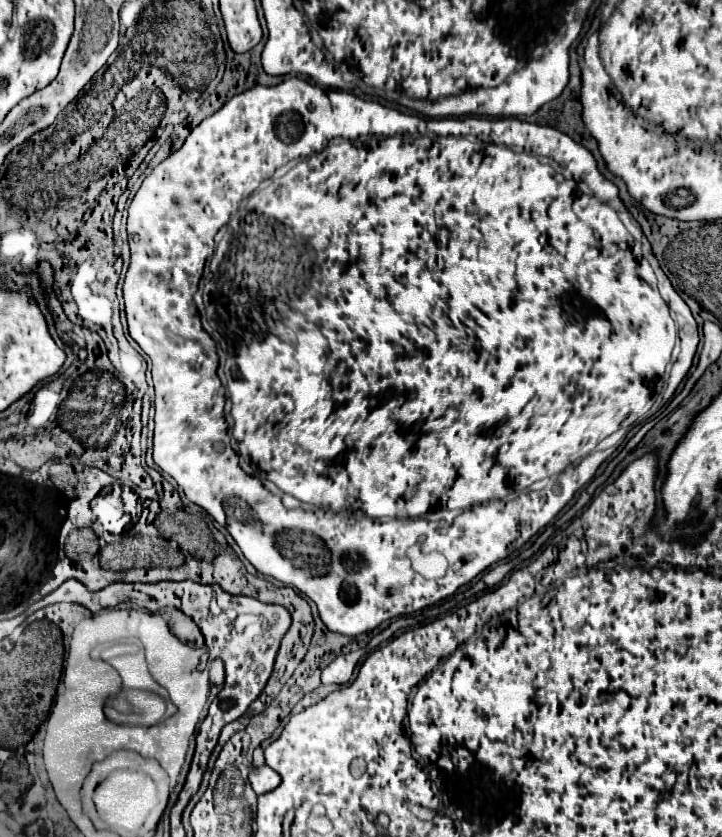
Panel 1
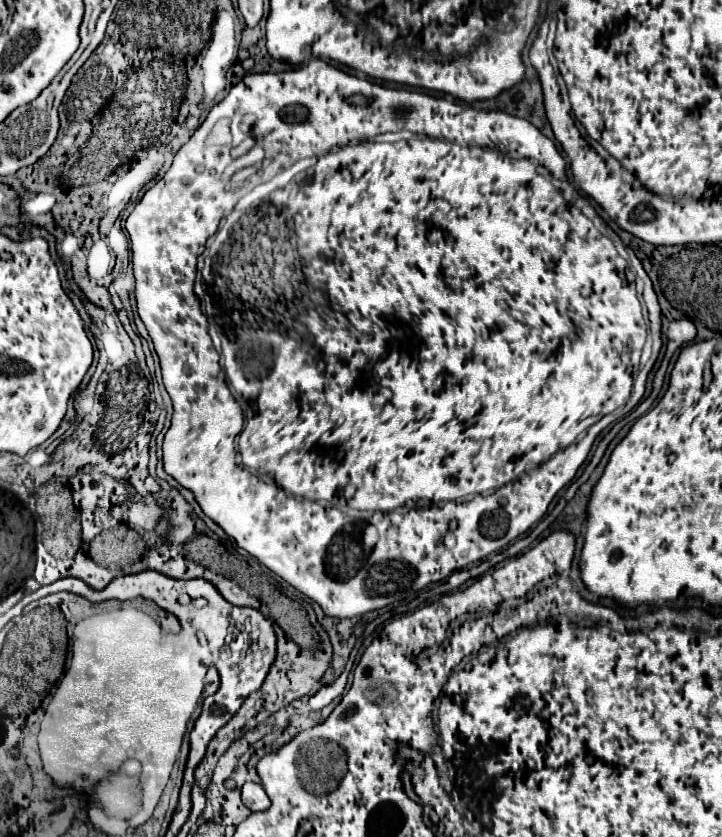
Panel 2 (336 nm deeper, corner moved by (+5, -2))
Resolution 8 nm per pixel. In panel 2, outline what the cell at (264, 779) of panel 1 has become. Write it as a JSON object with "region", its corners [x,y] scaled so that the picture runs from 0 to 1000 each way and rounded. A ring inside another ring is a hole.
{"region":[[[343,933],[335,940],[335,959],[346,967],[346,969],[366,969],[374,964],[374,955],[366,945],[366,940],[360,935]]]}

